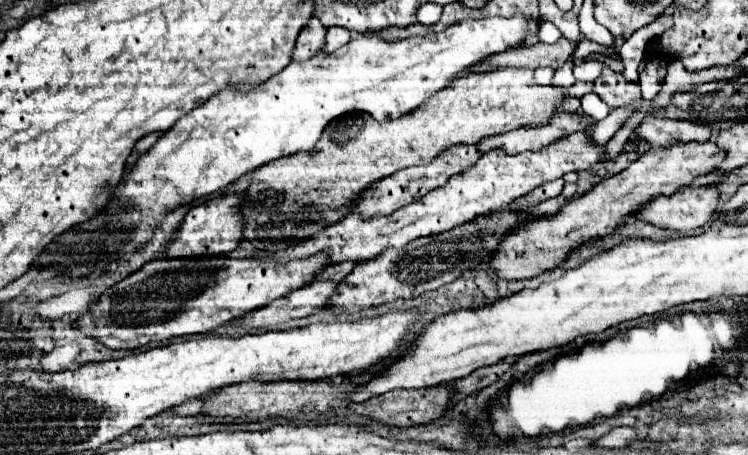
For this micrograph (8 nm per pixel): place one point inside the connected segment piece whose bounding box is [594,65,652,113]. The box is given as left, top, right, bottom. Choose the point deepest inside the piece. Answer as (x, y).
(610, 87)

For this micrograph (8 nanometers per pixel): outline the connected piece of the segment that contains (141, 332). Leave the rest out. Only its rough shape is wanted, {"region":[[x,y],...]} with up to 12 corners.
{"region":[[156,259],[72,327],[108,349],[204,335],[310,283],[298,261]]}

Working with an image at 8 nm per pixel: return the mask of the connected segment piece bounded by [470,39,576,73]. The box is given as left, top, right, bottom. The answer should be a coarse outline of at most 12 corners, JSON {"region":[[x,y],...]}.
{"region":[[536,43],[502,51],[470,67],[472,73],[498,67],[562,67],[576,45]]}

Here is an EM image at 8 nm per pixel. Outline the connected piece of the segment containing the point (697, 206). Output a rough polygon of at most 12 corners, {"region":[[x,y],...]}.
{"region":[[684,187],[634,217],[680,233],[704,227],[716,187]]}

